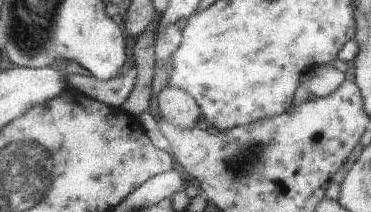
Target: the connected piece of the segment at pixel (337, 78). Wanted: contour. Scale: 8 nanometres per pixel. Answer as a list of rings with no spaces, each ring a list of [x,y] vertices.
[[[332,64],[319,66],[315,71],[316,74],[308,78],[306,82],[302,82],[302,86],[298,88],[296,98],[293,99],[293,106],[302,106],[310,96],[326,98],[326,96],[333,95],[345,82],[345,73],[334,68]]]

